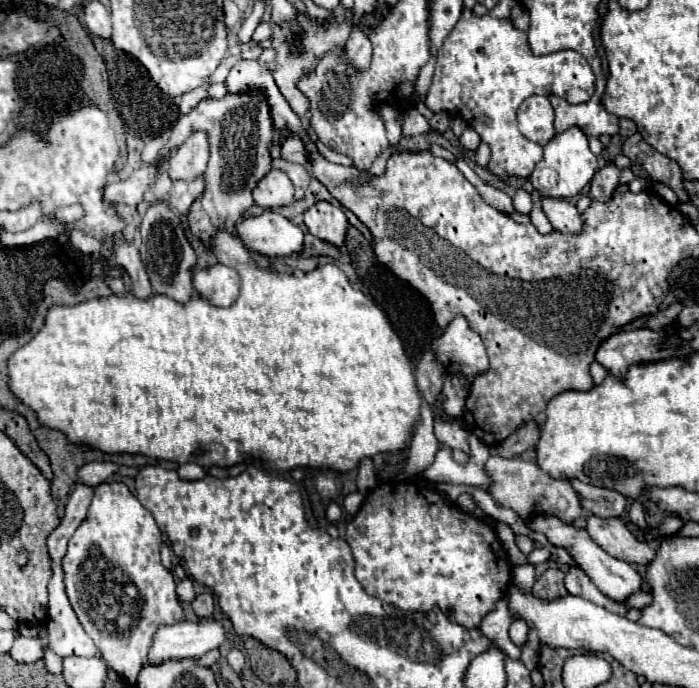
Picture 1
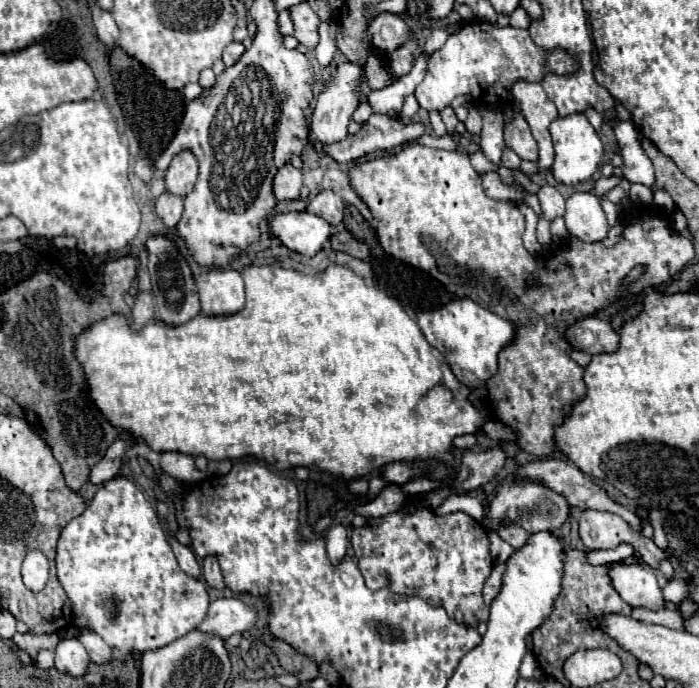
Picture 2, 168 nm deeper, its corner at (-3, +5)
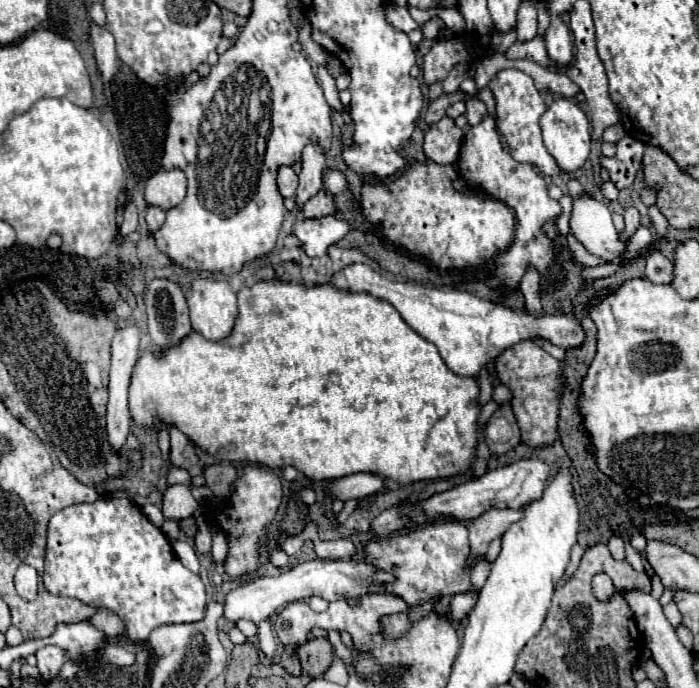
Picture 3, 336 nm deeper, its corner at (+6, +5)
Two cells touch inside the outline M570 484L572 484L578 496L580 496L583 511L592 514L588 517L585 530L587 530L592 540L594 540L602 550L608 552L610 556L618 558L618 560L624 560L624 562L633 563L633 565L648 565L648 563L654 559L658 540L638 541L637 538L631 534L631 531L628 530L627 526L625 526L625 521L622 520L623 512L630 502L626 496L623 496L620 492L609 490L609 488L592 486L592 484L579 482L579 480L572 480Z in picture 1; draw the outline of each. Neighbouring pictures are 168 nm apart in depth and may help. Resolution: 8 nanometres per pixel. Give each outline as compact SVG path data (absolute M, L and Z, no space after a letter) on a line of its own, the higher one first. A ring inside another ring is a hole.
M572 480L570 484L580 496L583 511L590 512L593 516L599 516L603 519L623 518L623 512L630 500L620 492L592 486L592 484L579 482L579 480Z
M588 517L585 527L592 540L610 556L638 565L648 565L655 556L658 540L640 542L625 526L621 517Z

